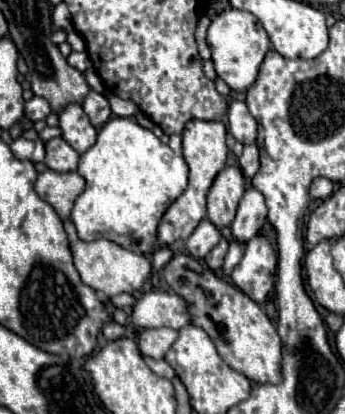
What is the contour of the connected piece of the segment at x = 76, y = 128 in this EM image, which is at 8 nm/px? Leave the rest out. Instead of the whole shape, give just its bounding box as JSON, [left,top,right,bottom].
[60,104,96,154]

